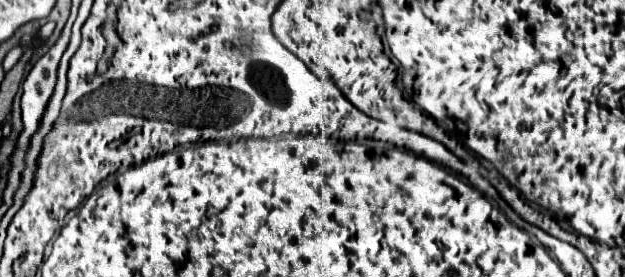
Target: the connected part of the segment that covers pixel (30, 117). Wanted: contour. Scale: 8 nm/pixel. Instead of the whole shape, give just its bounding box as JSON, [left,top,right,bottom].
[19,24,71,148]

